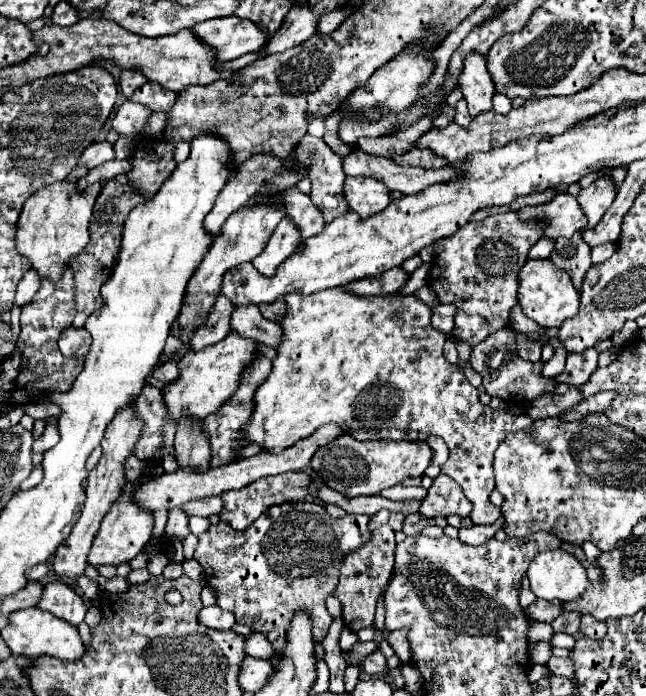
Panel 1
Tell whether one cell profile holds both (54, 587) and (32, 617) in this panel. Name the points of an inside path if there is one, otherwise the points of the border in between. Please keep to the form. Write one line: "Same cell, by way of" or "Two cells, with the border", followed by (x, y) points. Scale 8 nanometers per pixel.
Two cells, with the border (36, 607), (51, 612), (53, 616), (57, 616), (57, 618), (66, 620), (69, 624), (78, 627)

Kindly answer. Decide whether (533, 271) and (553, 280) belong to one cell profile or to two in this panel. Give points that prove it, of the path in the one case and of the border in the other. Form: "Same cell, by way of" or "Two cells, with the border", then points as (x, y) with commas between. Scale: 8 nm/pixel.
Same cell, by way of (543, 273)

